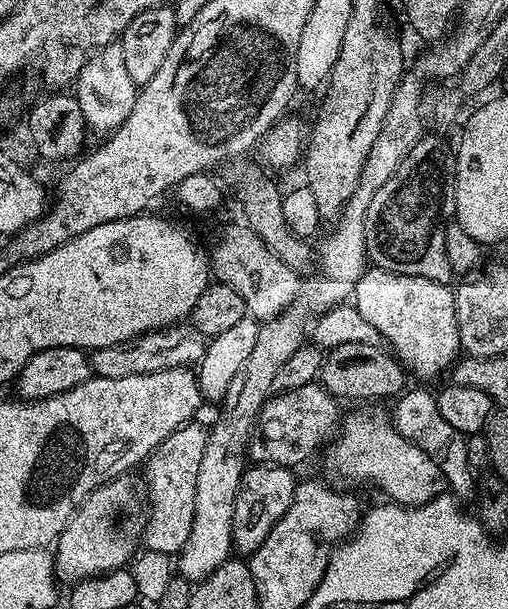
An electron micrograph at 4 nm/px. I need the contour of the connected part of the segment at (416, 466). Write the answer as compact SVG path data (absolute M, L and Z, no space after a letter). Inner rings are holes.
M346 421L340 425L340 432L333 438L330 449L330 465L346 481L355 481L358 485L375 485L382 493L387 493L389 500L395 505L427 505L437 497L443 496L447 488L445 477L440 467L432 463L432 459L416 443L404 439L393 424L377 425L374 421Z

